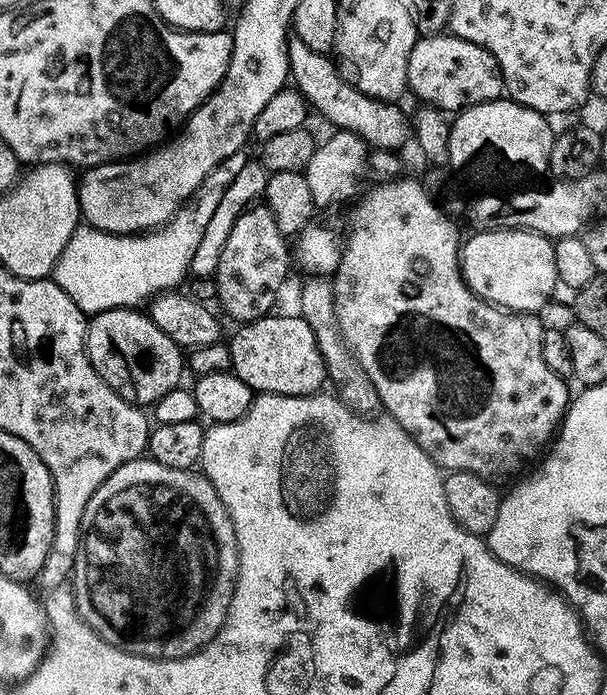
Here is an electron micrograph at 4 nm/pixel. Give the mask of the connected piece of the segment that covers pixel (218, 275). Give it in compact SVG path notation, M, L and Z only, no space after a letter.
M267 205L241 211L214 264L216 302L232 319L240 324L252 323L273 311L278 290L292 266L292 252Z

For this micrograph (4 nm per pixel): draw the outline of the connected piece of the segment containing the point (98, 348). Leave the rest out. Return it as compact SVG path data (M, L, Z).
M111 308L105 312L95 313L88 320L88 338L86 341L88 357L94 370L105 382L124 399L127 404L145 406L155 405L170 391L181 383L180 375L186 372L186 356L182 349L158 328L148 314L136 308Z

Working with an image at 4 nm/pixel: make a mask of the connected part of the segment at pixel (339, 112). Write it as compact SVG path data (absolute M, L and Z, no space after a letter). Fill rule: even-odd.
M293 35L288 41L289 75L293 85L315 112L328 119L335 129L348 130L359 135L369 147L379 150L397 151L412 136L409 115L397 103L372 98L340 76L329 55L310 50L302 38Z

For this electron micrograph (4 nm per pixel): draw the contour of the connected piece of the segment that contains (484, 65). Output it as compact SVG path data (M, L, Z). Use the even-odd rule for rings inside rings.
M437 34L420 36L413 46L408 87L411 95L416 95L425 105L456 114L473 104L501 99L504 77L500 74L495 58L482 46L451 34Z

